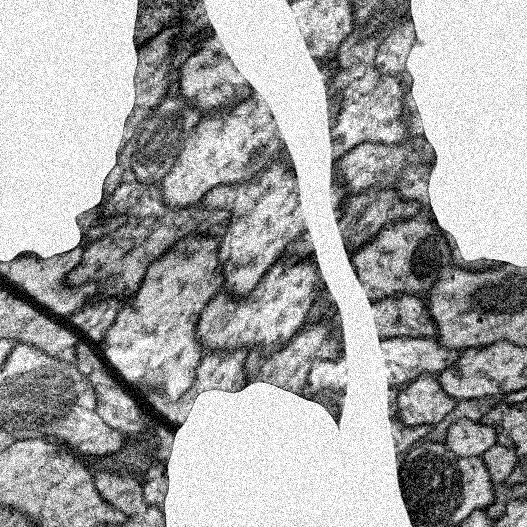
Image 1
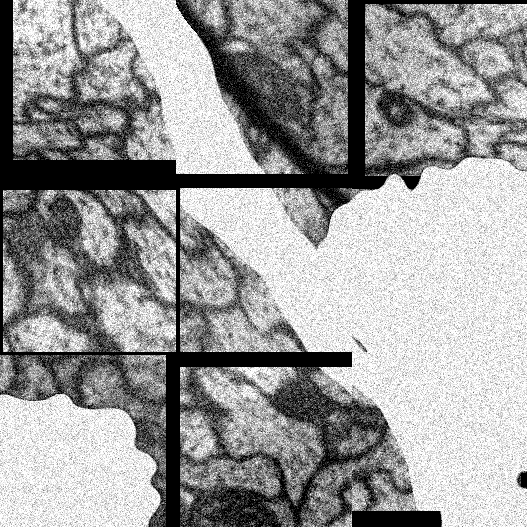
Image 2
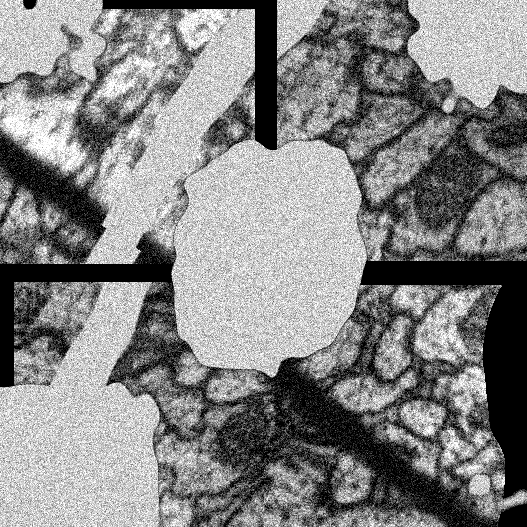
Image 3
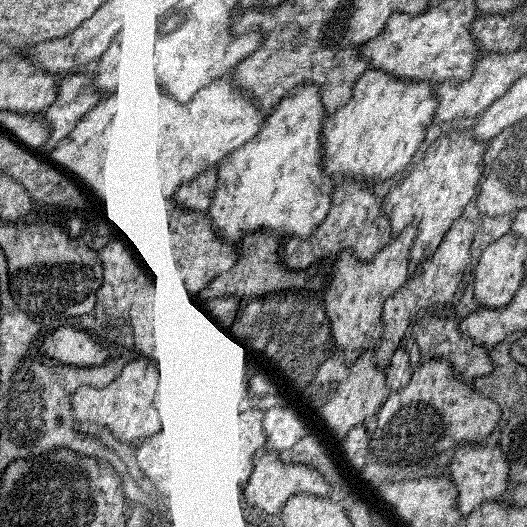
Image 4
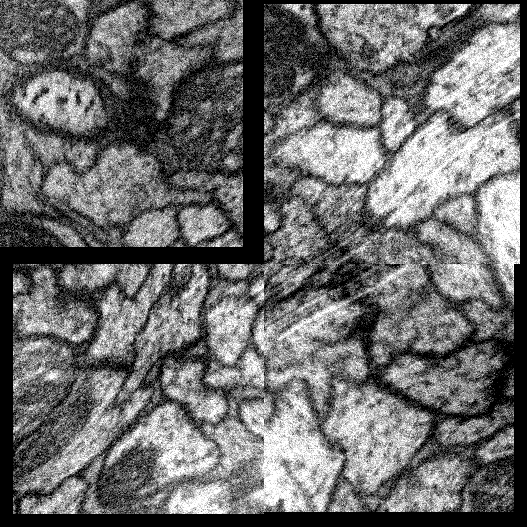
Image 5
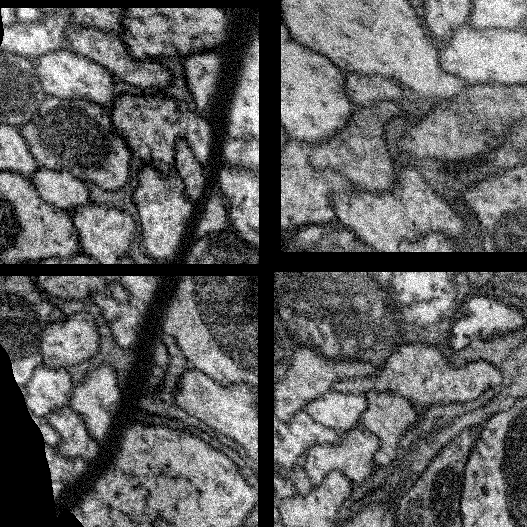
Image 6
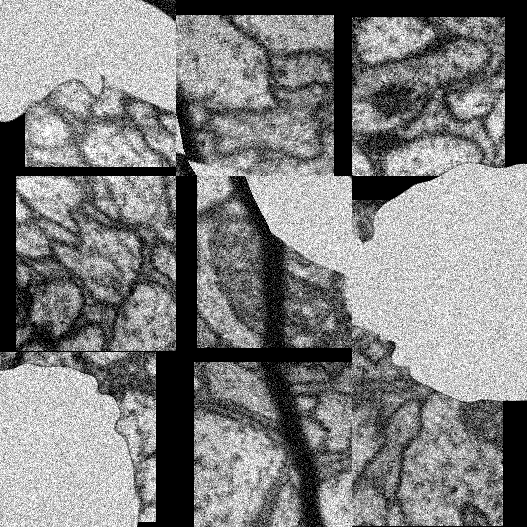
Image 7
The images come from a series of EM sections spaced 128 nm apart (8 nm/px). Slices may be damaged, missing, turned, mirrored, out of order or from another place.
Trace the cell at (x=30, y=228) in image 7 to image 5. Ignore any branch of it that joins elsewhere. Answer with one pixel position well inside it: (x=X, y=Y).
(x=255, y=371)

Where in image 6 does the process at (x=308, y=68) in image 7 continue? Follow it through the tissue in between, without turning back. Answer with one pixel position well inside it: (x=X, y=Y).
(x=365, y=92)

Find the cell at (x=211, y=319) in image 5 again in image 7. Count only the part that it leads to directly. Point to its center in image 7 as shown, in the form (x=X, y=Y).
(x=49, y=196)

